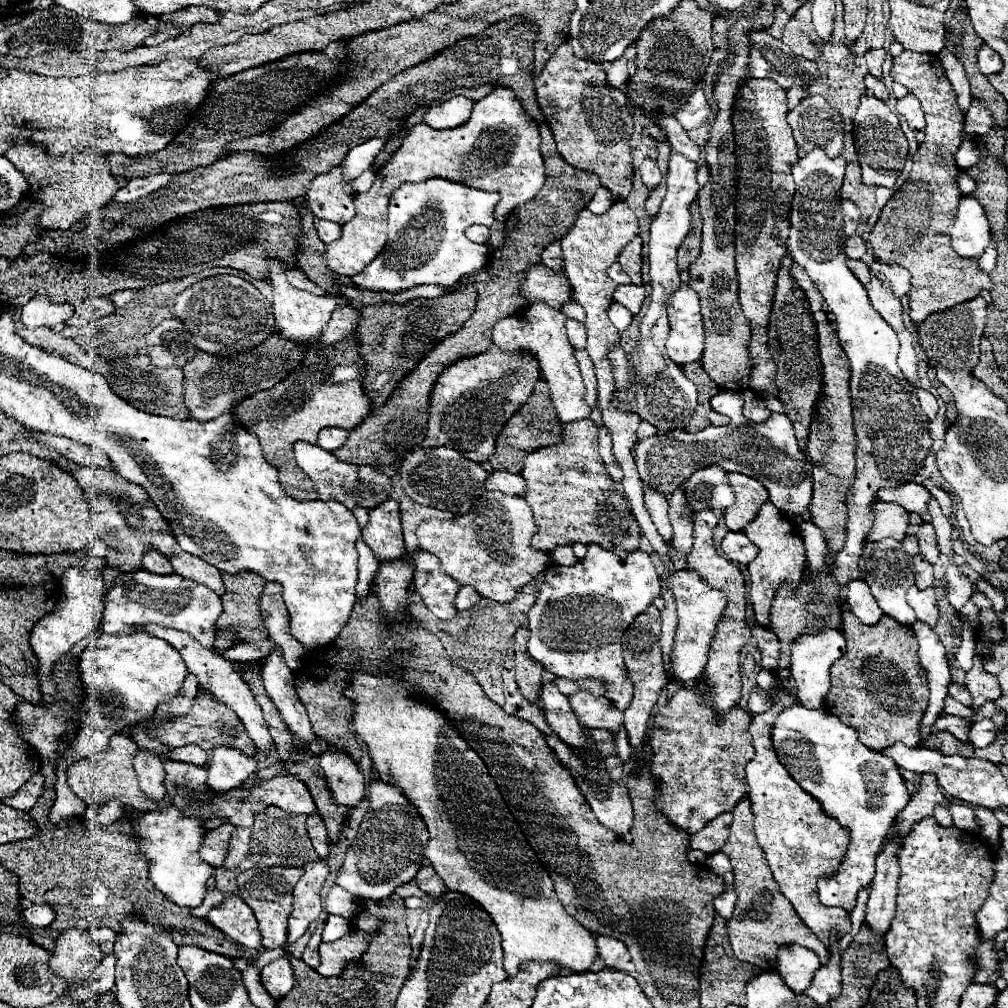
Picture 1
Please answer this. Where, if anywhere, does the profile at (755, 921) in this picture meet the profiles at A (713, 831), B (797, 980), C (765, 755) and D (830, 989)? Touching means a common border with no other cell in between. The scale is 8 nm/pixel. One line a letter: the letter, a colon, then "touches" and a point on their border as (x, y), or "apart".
A: touches (729, 830)
B: touches (801, 946)
C: touches (776, 882)
D: touches (828, 956)

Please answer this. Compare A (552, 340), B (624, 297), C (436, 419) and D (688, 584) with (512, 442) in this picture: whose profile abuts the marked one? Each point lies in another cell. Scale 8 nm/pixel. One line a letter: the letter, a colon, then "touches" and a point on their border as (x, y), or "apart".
A: touches (552, 402)
B: apart
C: touches (523, 405)
D: apart

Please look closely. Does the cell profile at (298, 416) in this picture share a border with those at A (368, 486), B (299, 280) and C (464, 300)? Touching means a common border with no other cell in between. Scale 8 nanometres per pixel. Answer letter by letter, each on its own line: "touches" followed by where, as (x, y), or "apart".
A: touches (301, 467)
B: apart
C: touches (361, 377)

